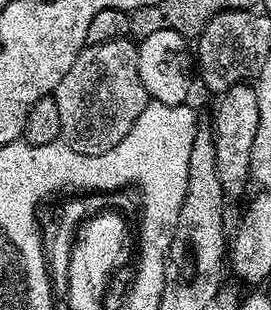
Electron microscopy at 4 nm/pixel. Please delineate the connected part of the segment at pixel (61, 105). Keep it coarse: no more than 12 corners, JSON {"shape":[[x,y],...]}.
{"shape":[[131,39],[88,44],[54,93],[78,154],[114,150],[150,97]]}

